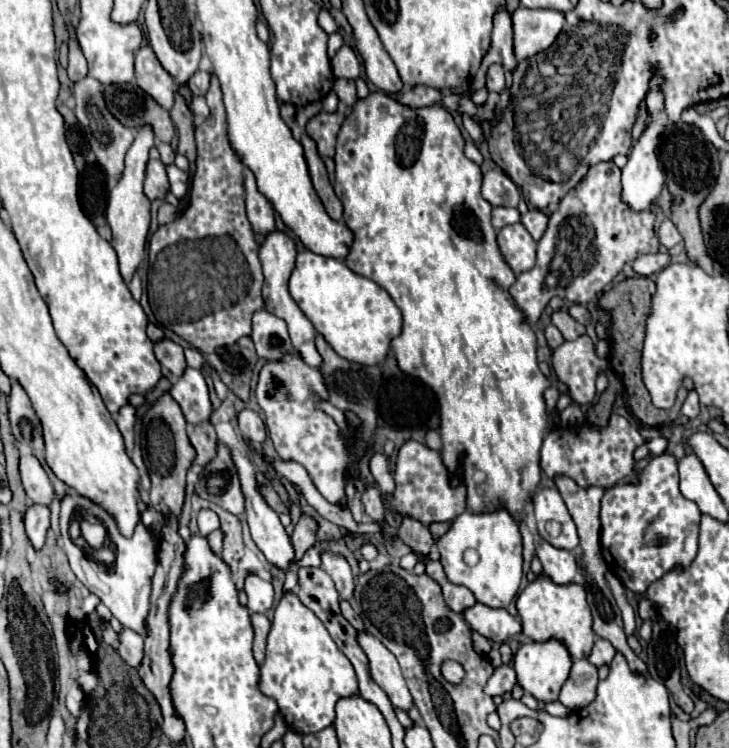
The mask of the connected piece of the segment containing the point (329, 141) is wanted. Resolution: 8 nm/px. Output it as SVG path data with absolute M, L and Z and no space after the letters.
M320 112L312 116L306 124L306 132L310 138L316 140L320 156L334 156L334 144L336 144L336 134L340 130L340 124L344 122L344 114L334 112Z

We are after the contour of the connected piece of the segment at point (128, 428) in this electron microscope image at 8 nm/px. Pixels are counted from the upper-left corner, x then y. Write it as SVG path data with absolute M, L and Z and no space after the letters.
M126 404L126 406L122 406L120 412L114 416L116 426L118 426L118 430L120 430L122 436L124 436L124 444L126 444L126 450L128 450L128 452L132 452L132 448L134 448L134 422L136 422L136 416L134 416L134 414L136 414L134 406Z

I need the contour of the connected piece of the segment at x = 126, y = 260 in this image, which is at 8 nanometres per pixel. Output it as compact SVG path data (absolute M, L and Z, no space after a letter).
M144 126L138 130L136 140L132 148L126 154L126 168L124 176L116 182L116 186L110 190L110 200L108 200L108 210L106 218L112 228L112 248L118 252L120 260L120 272L124 282L128 284L134 276L134 272L140 268L144 260L144 248L146 248L146 236L148 236L148 226L150 226L150 200L142 192L144 184L144 172L146 172L146 162L148 162L148 152L154 146L154 134L150 126Z

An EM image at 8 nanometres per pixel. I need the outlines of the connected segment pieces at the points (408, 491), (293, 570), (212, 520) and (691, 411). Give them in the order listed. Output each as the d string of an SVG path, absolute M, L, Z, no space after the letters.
M408 440L396 456L396 470L394 470L396 490L392 496L392 506L396 512L404 516L412 516L422 524L430 522L448 522L454 520L458 514L466 510L466 488L460 484L456 488L450 486L450 476L446 466L442 464L442 456L428 446Z
M293 563L288 568L286 572L286 579L283 586L283 592L291 592L293 591L298 585L298 569L299 565L297 563Z
M200 510L196 520L198 520L198 530L200 530L202 536L206 536L206 534L220 528L220 522L218 522L218 518L216 518L216 514L212 510Z
M690 392L690 394L688 394L688 398L686 398L686 402L684 402L684 406L682 406L680 412L682 412L684 416L688 416L688 418L696 418L696 416L698 416L700 404L698 404L698 394L696 394L696 392Z

